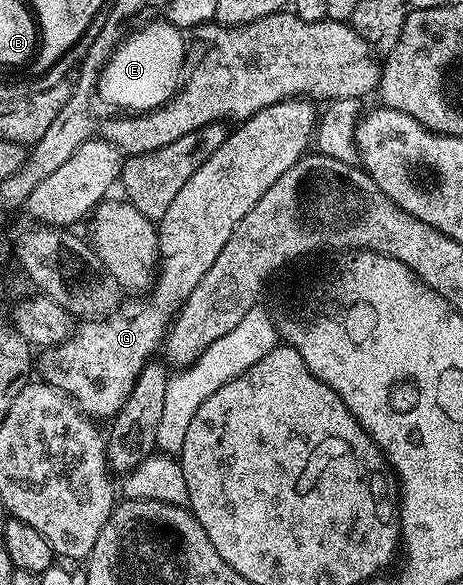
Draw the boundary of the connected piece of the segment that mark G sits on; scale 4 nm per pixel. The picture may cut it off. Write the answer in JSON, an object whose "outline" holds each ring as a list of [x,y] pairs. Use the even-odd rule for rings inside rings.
{"outline":[[[291,99],[281,101],[267,109],[261,109],[256,115],[247,117],[245,121],[237,126],[238,129],[227,136],[226,142],[214,152],[180,187],[176,194],[176,199],[168,206],[168,211],[164,211],[161,221],[157,222],[158,230],[158,264],[156,266],[156,276],[152,286],[151,293],[145,299],[126,299],[118,306],[115,313],[111,313],[105,319],[97,321],[87,320],[75,328],[72,336],[64,343],[47,348],[42,357],[41,380],[46,384],[56,387],[61,393],[66,393],[73,397],[79,409],[91,419],[106,417],[113,419],[124,407],[140,371],[146,365],[146,362],[159,352],[164,338],[168,332],[168,326],[172,318],[177,314],[183,301],[192,295],[196,283],[204,279],[204,274],[208,272],[208,267],[216,263],[216,255],[224,251],[224,243],[236,231],[240,219],[252,211],[252,207],[311,148],[312,138],[316,133],[316,109],[315,106],[306,99]]]}

